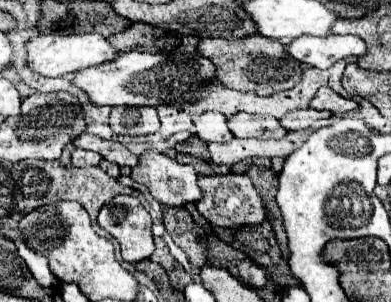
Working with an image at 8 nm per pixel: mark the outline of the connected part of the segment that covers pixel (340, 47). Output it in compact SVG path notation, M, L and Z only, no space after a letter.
M301 36L287 44L287 54L301 64L313 68L329 68L343 58L359 58L365 54L365 42L357 36Z

